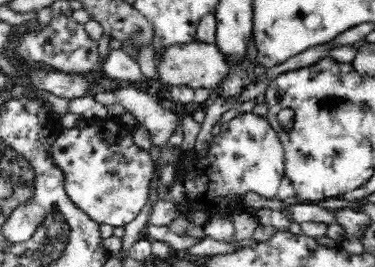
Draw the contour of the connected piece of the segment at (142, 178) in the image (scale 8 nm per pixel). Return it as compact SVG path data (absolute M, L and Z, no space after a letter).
M97 118L85 128L65 129L49 152L64 171L68 197L98 224L126 226L150 198L150 182L156 169L150 150L140 150L133 136L124 136L113 120Z

